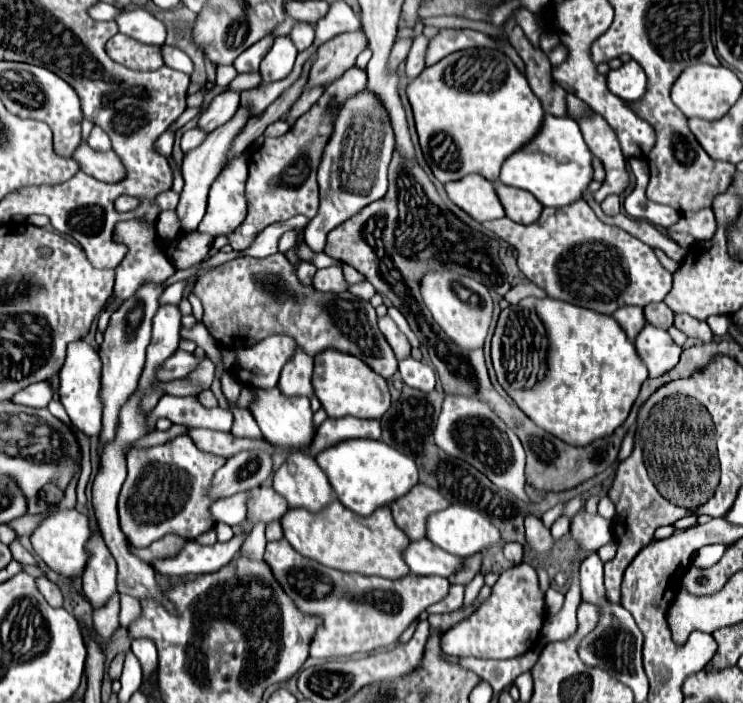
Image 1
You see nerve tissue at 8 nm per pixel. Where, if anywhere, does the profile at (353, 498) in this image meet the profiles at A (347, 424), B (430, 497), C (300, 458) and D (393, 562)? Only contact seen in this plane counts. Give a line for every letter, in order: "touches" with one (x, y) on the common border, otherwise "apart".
A: touches (345, 441)
B: touches (404, 495)
C: touches (326, 476)
D: touches (354, 511)

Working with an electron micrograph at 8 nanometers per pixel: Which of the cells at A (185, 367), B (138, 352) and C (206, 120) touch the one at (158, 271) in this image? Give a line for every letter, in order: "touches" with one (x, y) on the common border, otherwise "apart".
A: apart
B: touches (140, 287)
C: apart

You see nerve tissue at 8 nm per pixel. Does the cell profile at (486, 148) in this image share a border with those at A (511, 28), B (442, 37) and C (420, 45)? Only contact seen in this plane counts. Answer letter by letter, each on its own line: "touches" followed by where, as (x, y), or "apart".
A: touches (534, 93)
B: touches (464, 49)
C: touches (418, 75)

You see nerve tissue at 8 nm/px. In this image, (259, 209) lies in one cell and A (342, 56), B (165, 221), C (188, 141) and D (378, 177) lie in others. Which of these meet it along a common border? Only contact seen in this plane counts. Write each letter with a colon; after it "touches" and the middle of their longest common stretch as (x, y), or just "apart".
A: touches (340, 76)
B: apart
C: apart
D: touches (325, 146)

